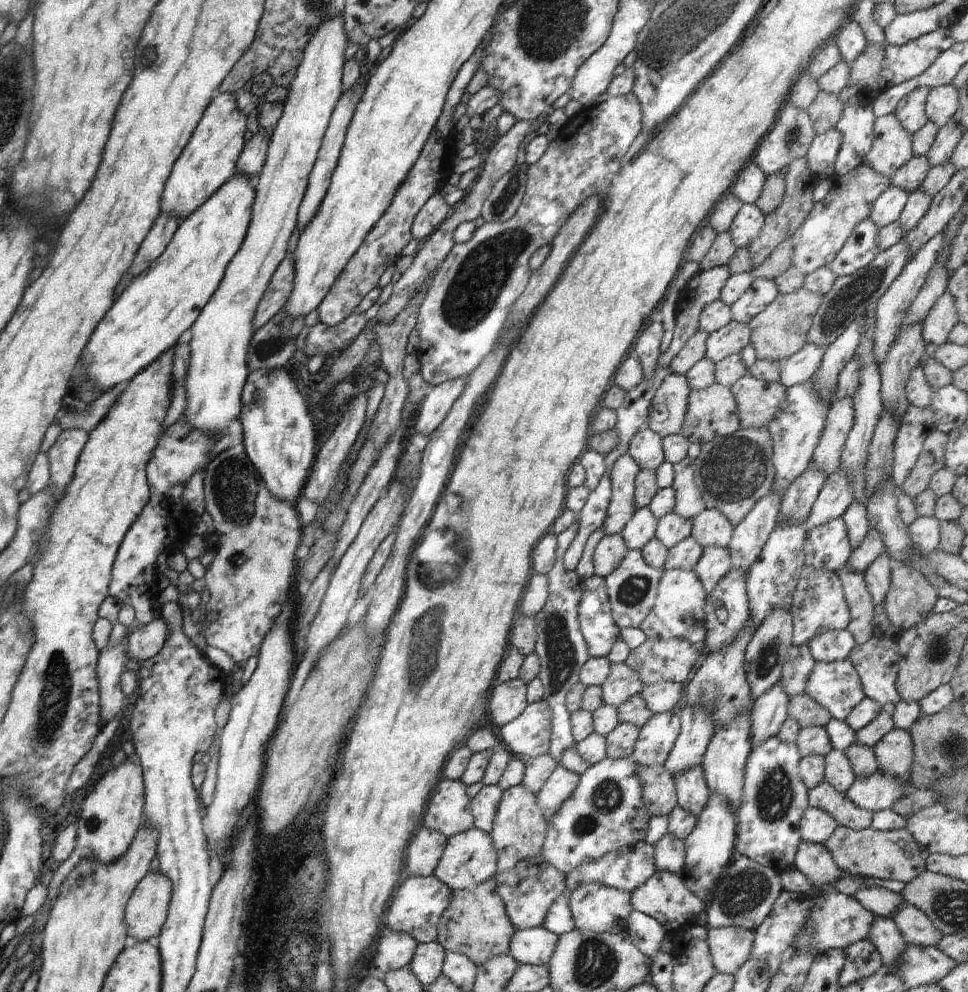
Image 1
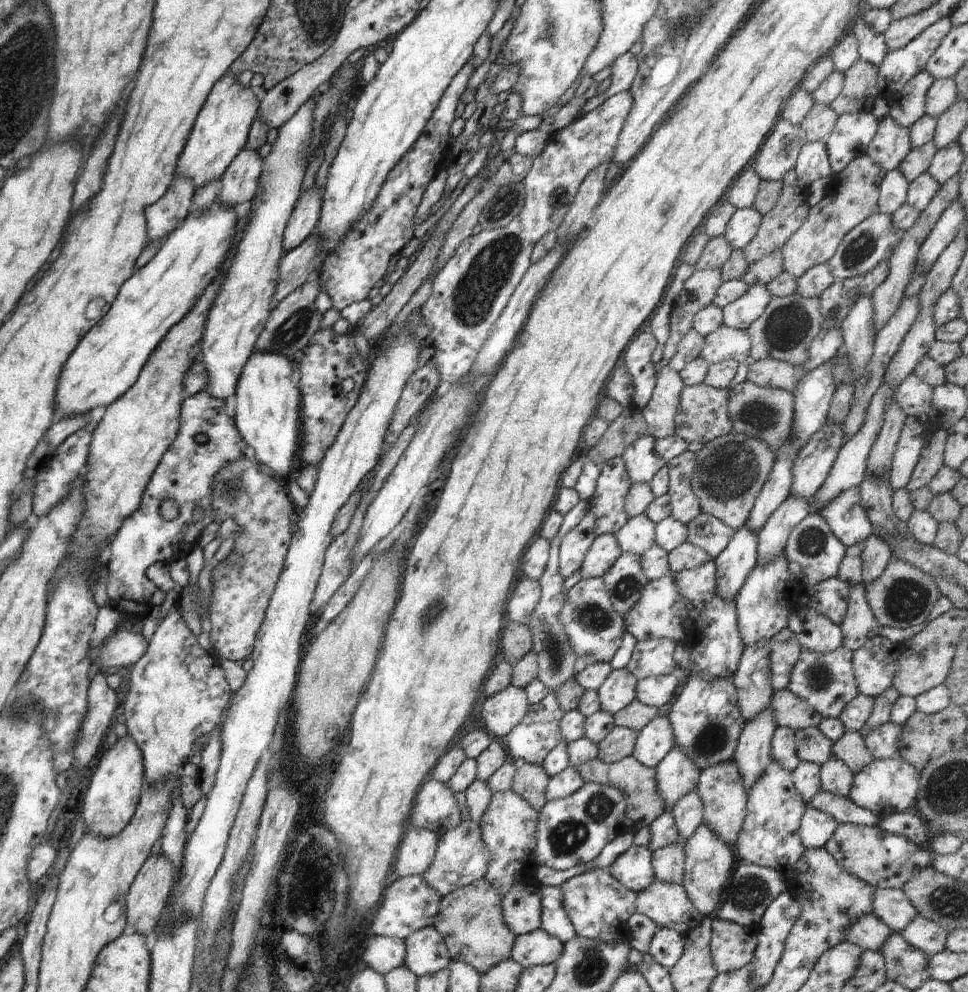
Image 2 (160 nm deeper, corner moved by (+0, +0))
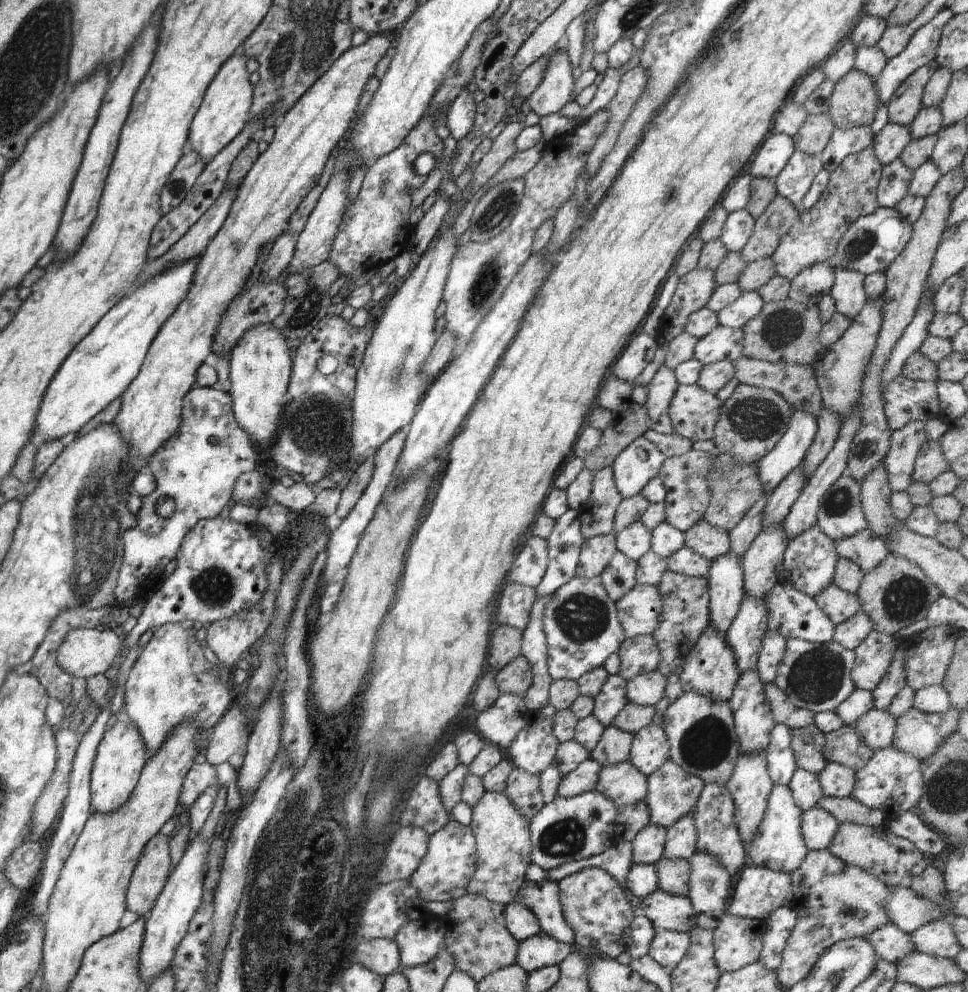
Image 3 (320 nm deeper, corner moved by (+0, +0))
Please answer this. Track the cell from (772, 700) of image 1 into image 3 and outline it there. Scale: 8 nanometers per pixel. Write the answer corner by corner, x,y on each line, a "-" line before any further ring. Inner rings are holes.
766,750
758,752
758,754
742,754
742,752
739,752
734,772
732,772
730,780
726,782
726,787
734,800
734,807
736,808
734,822
736,822
738,834
740,834
743,847
745,848
746,844
750,842
750,838
754,836
754,830
758,830
756,826
762,822
766,806
768,805
768,796
770,796
773,788
773,783
768,773

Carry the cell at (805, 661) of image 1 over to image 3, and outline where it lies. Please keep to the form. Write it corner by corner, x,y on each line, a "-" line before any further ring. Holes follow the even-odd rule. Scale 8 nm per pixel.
769,629
764,634
764,642
762,642
757,661
757,670
762,682
774,682
774,678
778,674
778,666
782,664
782,658
786,654
786,642
787,639
777,631

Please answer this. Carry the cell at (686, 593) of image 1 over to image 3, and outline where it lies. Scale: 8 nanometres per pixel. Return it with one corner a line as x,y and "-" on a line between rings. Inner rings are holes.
637,584
615,604
627,639
651,635
658,628
662,614
662,594
658,586

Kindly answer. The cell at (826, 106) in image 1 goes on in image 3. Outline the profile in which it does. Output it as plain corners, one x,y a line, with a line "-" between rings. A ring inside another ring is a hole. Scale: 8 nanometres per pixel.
827,113
810,115
793,137
794,147
805,154
819,156
825,150
834,128
834,122

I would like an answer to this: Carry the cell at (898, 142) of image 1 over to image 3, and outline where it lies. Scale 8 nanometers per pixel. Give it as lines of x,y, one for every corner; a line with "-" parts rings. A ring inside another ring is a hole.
889,122
874,135
871,146
874,148
878,161
884,167
894,162
896,158
900,159
902,152
912,140
910,127

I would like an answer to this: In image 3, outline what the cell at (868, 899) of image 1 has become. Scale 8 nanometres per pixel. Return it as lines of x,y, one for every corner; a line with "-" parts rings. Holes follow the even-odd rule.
905,887
892,890
886,912
888,912
890,923
910,935
920,926
934,922
934,920
950,920
930,900
914,894
912,890

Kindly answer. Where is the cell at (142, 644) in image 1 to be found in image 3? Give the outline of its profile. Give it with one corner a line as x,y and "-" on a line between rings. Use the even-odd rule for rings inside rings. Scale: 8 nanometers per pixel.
106,627
76,629
66,634
58,664
74,679
103,675
115,658
122,658
124,646
124,640

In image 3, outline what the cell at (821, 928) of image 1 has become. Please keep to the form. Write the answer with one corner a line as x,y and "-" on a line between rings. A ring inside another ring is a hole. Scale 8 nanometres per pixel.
884,924
881,928
874,928
864,940
870,942
872,950
888,963
898,964
906,954
914,952
912,936
902,932
896,925

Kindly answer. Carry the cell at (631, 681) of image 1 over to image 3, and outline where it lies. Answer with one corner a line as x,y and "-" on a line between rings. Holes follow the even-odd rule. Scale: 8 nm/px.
618,674
610,675
599,694
594,698
593,716
602,722
602,726
610,727
614,718
630,701
627,698
628,682

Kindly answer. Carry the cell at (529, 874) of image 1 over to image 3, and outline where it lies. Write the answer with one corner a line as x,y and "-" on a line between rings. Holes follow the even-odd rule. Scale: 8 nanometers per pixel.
520,900
505,906
504,910
505,926
508,932
519,942
540,934
541,928
538,918
530,908
526,908

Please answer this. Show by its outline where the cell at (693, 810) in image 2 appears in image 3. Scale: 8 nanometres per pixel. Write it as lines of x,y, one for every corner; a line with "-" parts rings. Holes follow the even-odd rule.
694,812
682,816
667,829
663,858
690,859
697,848

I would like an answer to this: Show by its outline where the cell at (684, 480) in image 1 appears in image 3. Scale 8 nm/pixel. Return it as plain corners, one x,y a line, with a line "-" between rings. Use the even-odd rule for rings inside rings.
691,449
687,454
678,457
666,457
660,470
659,478
666,488
665,522
676,530
686,533
698,520
703,519
704,512
710,503
708,488
708,470
713,454

